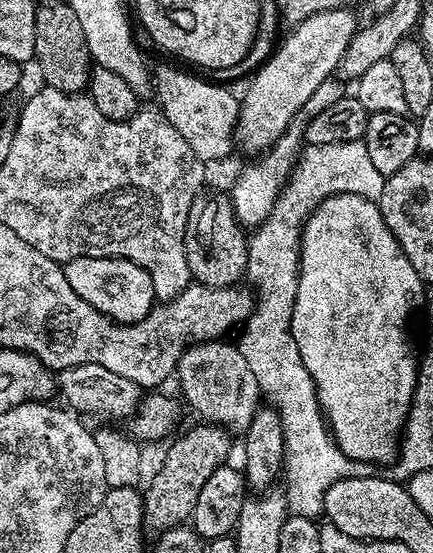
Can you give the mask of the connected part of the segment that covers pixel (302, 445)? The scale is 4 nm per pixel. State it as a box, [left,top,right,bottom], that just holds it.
[235,141,386,519]

